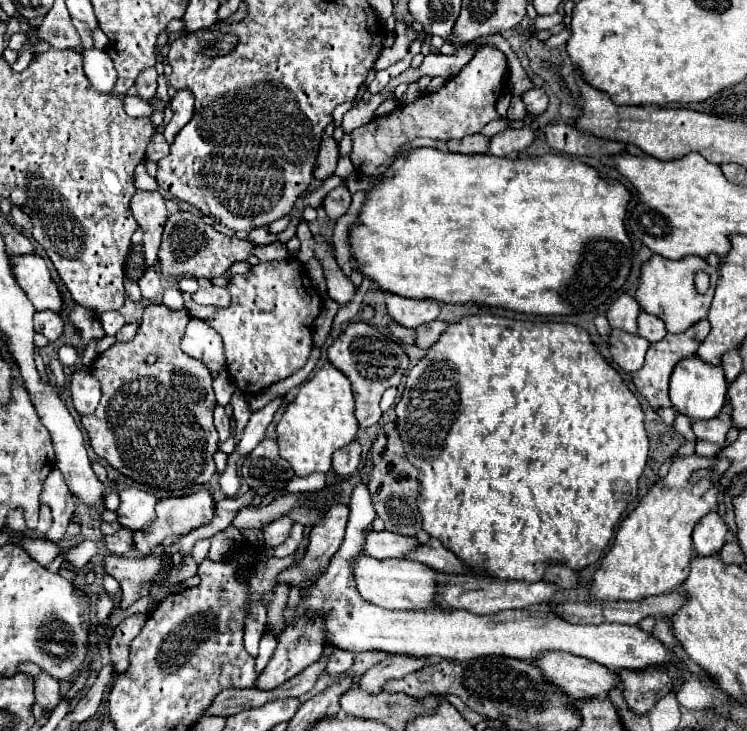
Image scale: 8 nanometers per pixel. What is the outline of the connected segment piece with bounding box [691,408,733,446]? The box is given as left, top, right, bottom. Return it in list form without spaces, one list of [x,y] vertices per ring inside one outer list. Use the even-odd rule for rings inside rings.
[[[721,410],[721,414],[715,420],[707,420],[707,422],[693,422],[693,432],[699,440],[707,440],[707,442],[715,442],[719,446],[725,444],[727,438],[727,430],[731,428],[731,414],[729,410]]]

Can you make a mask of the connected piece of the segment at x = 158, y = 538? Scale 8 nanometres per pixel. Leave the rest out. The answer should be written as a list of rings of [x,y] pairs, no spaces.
[[[197,490],[189,496],[181,496],[181,498],[163,498],[157,502],[157,516],[155,516],[155,522],[143,530],[137,530],[135,536],[133,536],[133,542],[135,542],[135,548],[145,556],[145,554],[151,554],[153,548],[177,538],[177,536],[183,536],[187,532],[193,532],[205,524],[209,524],[215,516],[217,508],[215,508],[215,498],[211,496],[209,490]]]

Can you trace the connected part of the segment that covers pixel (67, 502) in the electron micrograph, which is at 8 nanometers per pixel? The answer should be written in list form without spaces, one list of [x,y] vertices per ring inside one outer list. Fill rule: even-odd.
[[[53,468],[53,472],[47,476],[41,496],[43,496],[43,504],[47,504],[53,512],[53,526],[49,528],[45,538],[57,542],[63,538],[63,534],[73,518],[73,512],[75,512],[73,494],[69,492],[59,468]]]

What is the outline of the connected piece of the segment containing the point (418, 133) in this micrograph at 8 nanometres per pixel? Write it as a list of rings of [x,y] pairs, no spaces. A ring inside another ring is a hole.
[[[491,44],[479,46],[473,58],[441,90],[425,92],[415,102],[399,104],[391,114],[379,116],[361,128],[355,128],[351,132],[353,140],[351,162],[355,170],[365,176],[375,176],[379,166],[385,164],[391,156],[395,156],[395,152],[407,140],[427,136],[447,142],[451,138],[465,138],[477,134],[487,122],[501,118],[495,104],[499,100],[497,92],[503,92],[507,76],[509,66],[505,54]]]

